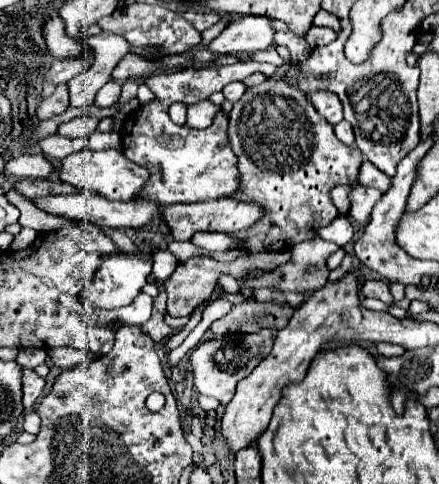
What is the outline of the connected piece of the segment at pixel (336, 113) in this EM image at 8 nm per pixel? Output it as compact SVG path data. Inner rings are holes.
M315 92L315 94L307 94L311 104L317 108L317 112L321 116L325 116L325 120L329 124L337 124L343 120L343 108L341 108L341 102L335 94L331 92Z

